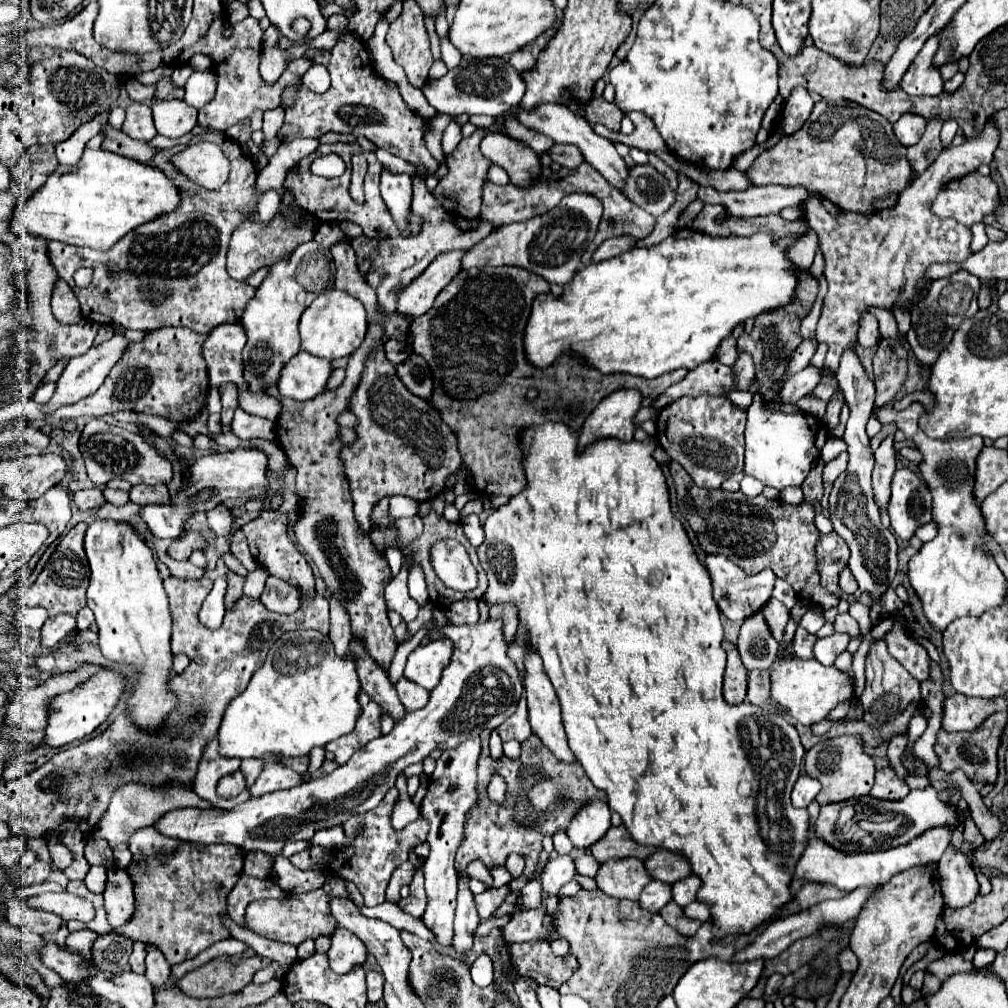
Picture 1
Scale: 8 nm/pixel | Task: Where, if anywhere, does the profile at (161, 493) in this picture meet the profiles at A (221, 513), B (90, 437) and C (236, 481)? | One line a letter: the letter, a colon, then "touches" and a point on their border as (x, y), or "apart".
A: apart
B: touches (149, 484)
C: touches (158, 505)

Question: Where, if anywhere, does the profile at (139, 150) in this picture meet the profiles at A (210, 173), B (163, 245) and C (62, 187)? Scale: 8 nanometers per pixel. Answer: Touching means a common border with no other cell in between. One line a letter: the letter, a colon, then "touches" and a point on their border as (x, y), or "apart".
A: apart
B: touches (152, 157)
C: touches (123, 155)

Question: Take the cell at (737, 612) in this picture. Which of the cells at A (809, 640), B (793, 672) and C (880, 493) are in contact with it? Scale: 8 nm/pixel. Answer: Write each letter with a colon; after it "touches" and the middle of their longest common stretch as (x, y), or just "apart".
A: apart
B: apart
C: apart

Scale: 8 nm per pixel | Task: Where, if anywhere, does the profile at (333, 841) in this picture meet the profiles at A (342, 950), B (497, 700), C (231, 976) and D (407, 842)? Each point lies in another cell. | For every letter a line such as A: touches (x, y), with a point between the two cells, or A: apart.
A: apart
B: touches (324, 828)
C: apart
D: touches (348, 835)

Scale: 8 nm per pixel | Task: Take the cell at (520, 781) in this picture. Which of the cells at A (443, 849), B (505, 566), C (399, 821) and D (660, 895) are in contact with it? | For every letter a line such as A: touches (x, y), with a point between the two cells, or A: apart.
A: touches (472, 807)
B: touches (591, 780)
C: apart
D: apart

